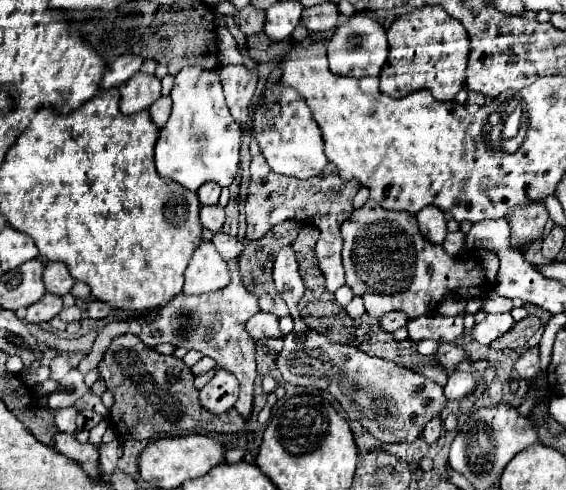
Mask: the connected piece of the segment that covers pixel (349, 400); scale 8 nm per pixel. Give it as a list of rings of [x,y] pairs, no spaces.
[[[291,245],[283,247],[275,257],[273,279],[277,291],[285,299],[295,319],[295,327],[291,333],[285,335],[285,347],[277,357],[277,369],[287,383],[327,391],[339,401],[349,419],[359,421],[371,435],[375,435],[383,443],[411,443],[423,433],[427,421],[431,421],[435,415],[443,415],[449,401],[443,393],[443,387],[439,387],[435,381],[407,367],[371,357],[357,347],[333,343],[325,335],[319,335],[305,325],[297,309],[297,303],[305,293],[305,285],[299,275],[299,265]]]

